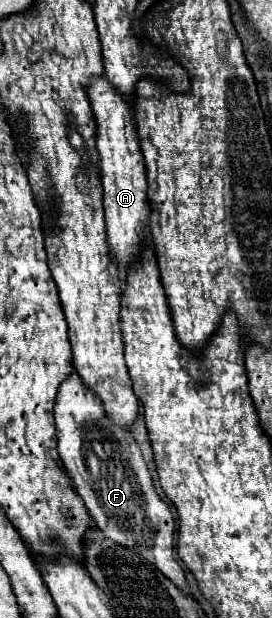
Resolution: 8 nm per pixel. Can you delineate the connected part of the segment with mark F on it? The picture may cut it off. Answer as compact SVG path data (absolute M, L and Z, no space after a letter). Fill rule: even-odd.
M72 372L58 388L54 418L56 418L58 454L62 458L62 464L68 472L68 476L74 482L76 492L80 494L80 498L84 500L90 516L94 518L94 524L102 530L102 534L106 538L110 538L110 540L126 546L126 548L134 546L134 550L140 556L144 556L148 562L152 562L166 578L170 578L184 592L188 592L184 570L172 558L174 556L174 546L172 546L174 518L172 518L172 512L170 512L168 504L164 500L160 500L160 496L156 494L156 490L152 486L150 472L144 464L144 458L142 458L142 452L140 452L138 444L134 442L132 432L126 430L126 426L118 426L118 424L110 422L110 418L108 418L108 414L102 406L102 400L82 384L82 380L76 372Z

